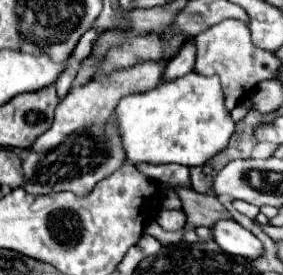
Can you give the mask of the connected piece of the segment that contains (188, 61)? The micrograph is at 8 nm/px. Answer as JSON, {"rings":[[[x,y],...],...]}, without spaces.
{"rings":[[[186,41],[184,47],[180,49],[180,55],[176,55],[176,59],[168,61],[164,73],[162,73],[162,83],[166,81],[174,81],[186,73],[190,73],[194,69],[194,43]]]}

